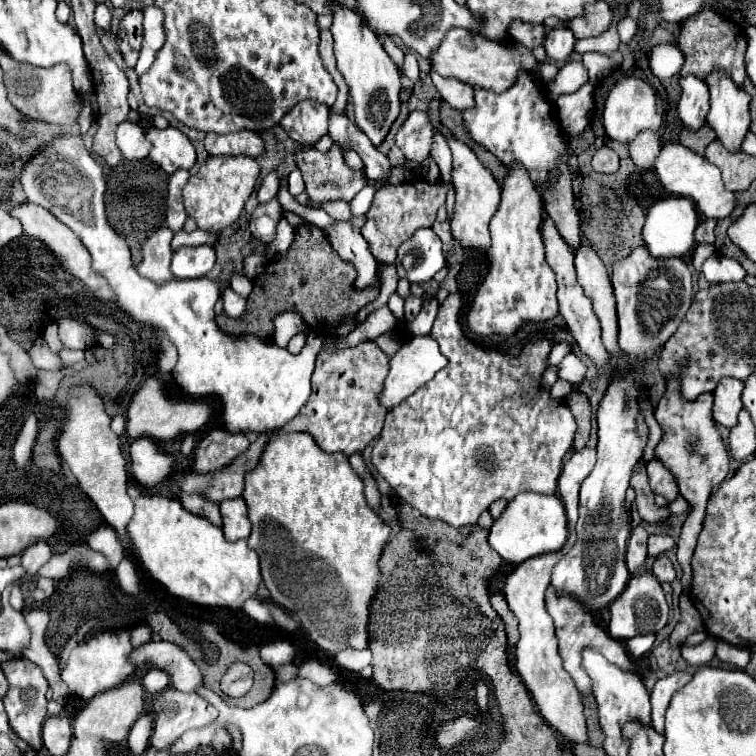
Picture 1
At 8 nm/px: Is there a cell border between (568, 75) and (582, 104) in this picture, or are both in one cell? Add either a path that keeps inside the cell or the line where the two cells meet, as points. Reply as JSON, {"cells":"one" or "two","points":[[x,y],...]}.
{"cells":"two","points":[[554,104],[558,97],[575,93],[582,85],[589,82]]}

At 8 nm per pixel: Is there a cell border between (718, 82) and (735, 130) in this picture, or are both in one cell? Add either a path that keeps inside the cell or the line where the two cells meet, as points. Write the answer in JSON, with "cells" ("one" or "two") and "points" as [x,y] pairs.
{"cells":"one","points":[[731,105]]}

